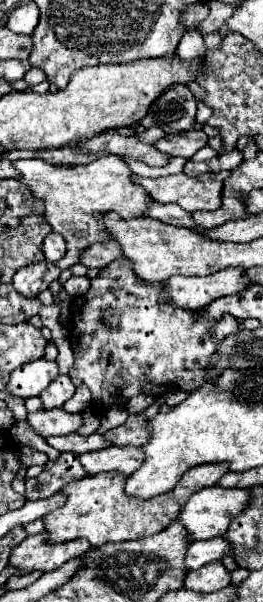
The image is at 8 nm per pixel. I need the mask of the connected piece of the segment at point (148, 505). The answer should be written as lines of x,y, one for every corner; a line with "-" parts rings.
207,464
195,466
183,474
177,488
169,494
159,494
147,500
139,500
135,496
125,494
125,480
127,476
119,472
101,472
97,476
87,476
83,480
75,480
63,488
67,494
65,506
45,516
45,530
49,532
49,542
69,542
77,538
89,540
93,546
101,546
107,542
125,542
143,536
153,536
167,528
173,520
177,520
181,508
191,498
191,494
199,492
201,488
215,486
219,478
227,472
229,464

